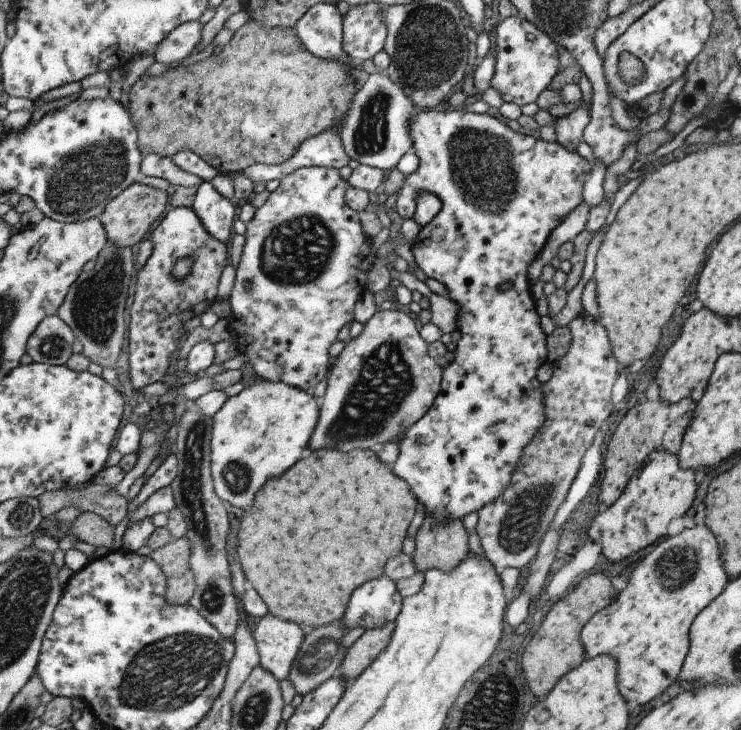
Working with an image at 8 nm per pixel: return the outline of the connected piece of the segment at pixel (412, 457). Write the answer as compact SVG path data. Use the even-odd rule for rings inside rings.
M415 109L415 112L407 121L407 130L411 139L411 150L415 153L418 165L415 172L411 172L404 179L396 191L395 210L403 219L412 218L416 208L414 196L419 191L433 194L441 201L439 212L418 230L414 240L410 243L415 264L419 270L428 276L441 282L447 289L447 298L452 300L457 306L456 319L454 320L454 340L456 346L453 351L453 360L449 362L441 371L441 382L437 396L433 399L429 410L404 430L404 437L398 444L399 452L395 462L390 465L390 469L395 476L404 480L411 490L411 494L424 508L424 514L432 517L435 521L447 523L451 521L461 521L464 516L477 512L486 504L492 503L502 493L510 483L511 473L521 458L523 449L531 442L535 433L541 428L545 420L544 404L542 403L542 384L537 381L535 374L537 368L547 362L545 358L545 337L539 327L539 315L535 311L536 301L529 293L530 281L527 279L527 266L538 258L541 248L552 230L555 230L569 212L577 210L577 206L582 204L582 186L584 180L592 171L592 164L580 157L575 151L568 151L554 141L547 142L540 138L533 138L520 134L509 129L506 124L497 120L488 113L471 113L462 109L456 110L422 110Z

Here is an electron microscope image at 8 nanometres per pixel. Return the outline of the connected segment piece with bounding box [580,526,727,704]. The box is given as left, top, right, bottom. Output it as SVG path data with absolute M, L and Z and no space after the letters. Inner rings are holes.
M705 526L657 542L635 566L625 588L581 627L585 656L613 656L617 660L617 690L623 700L645 704L676 680L687 654L687 630L705 604L721 594L725 582L717 542Z

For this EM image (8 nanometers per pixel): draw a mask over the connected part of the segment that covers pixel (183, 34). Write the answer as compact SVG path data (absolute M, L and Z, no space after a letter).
M187 21L176 26L161 40L153 56L157 62L169 64L180 61L192 52L199 42L202 26L197 21Z

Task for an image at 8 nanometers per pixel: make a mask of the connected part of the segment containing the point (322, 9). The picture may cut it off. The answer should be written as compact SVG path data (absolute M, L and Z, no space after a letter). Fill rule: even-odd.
M318 2L310 5L293 26L294 33L302 45L317 58L342 61L349 69L356 90L368 74L348 57L342 49L342 16L335 4Z

